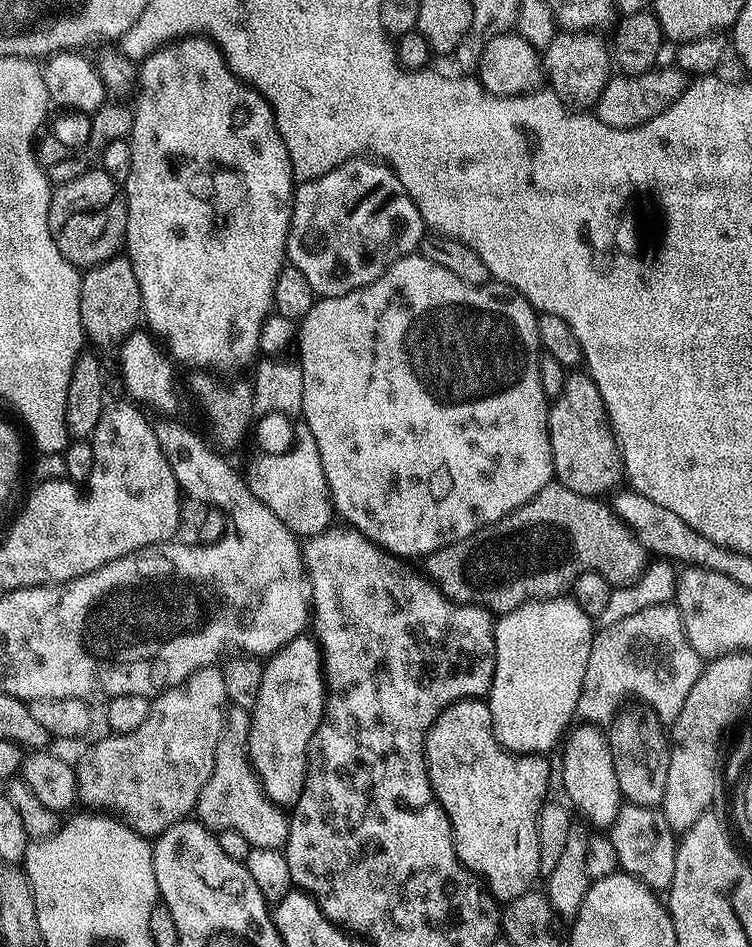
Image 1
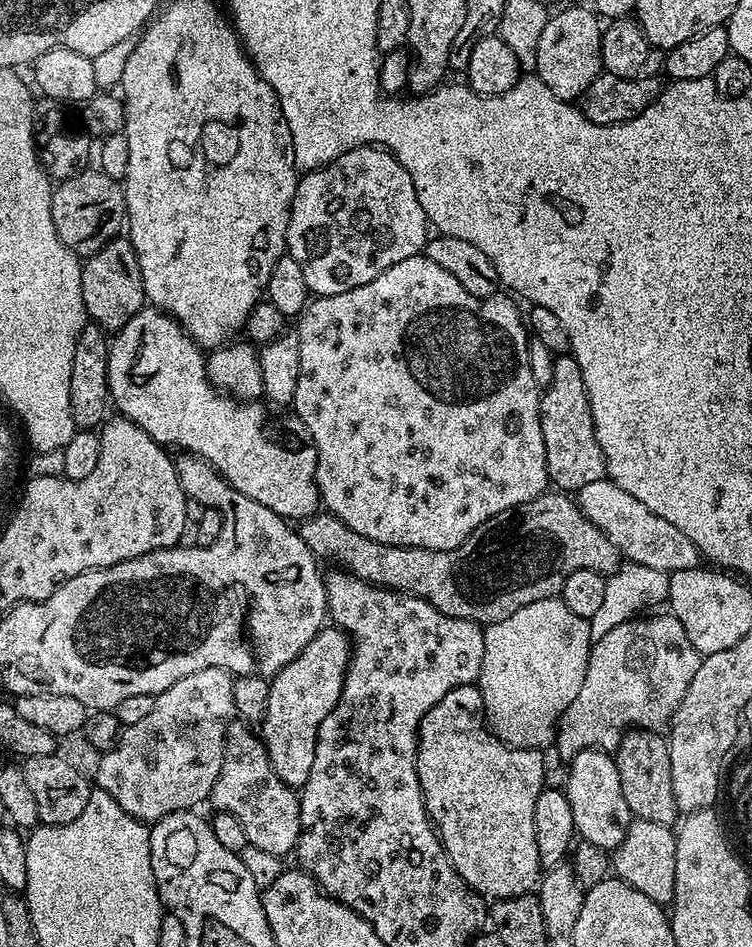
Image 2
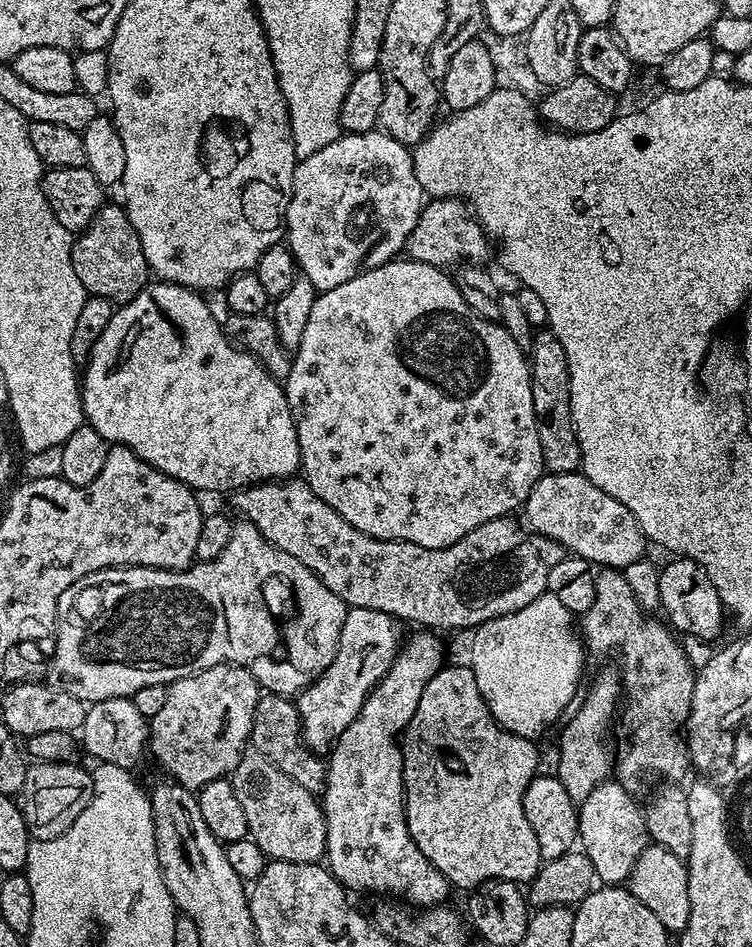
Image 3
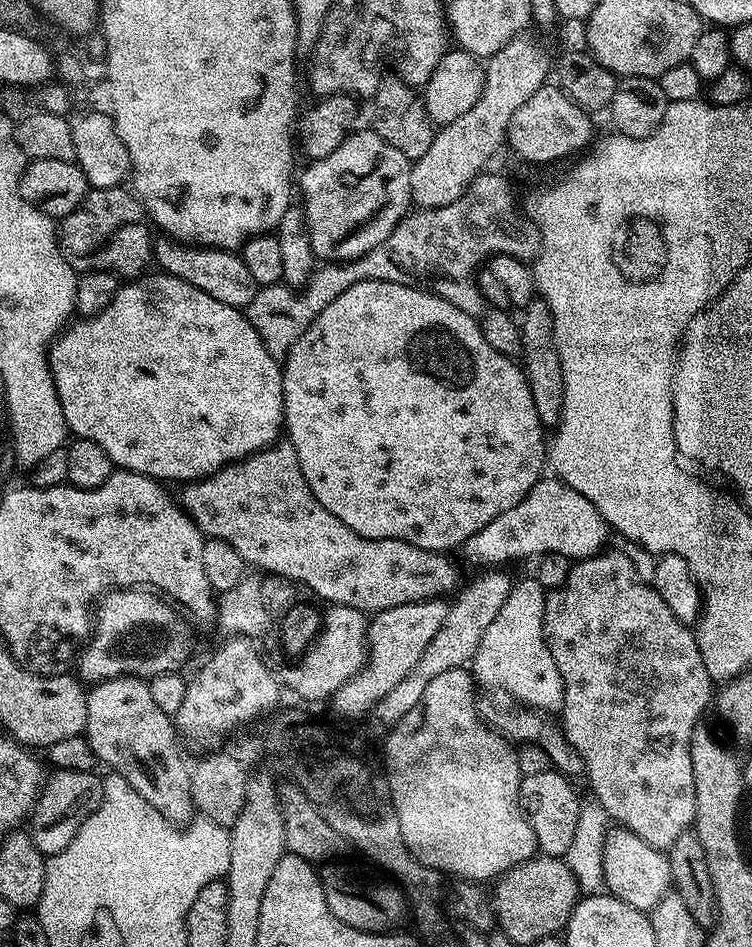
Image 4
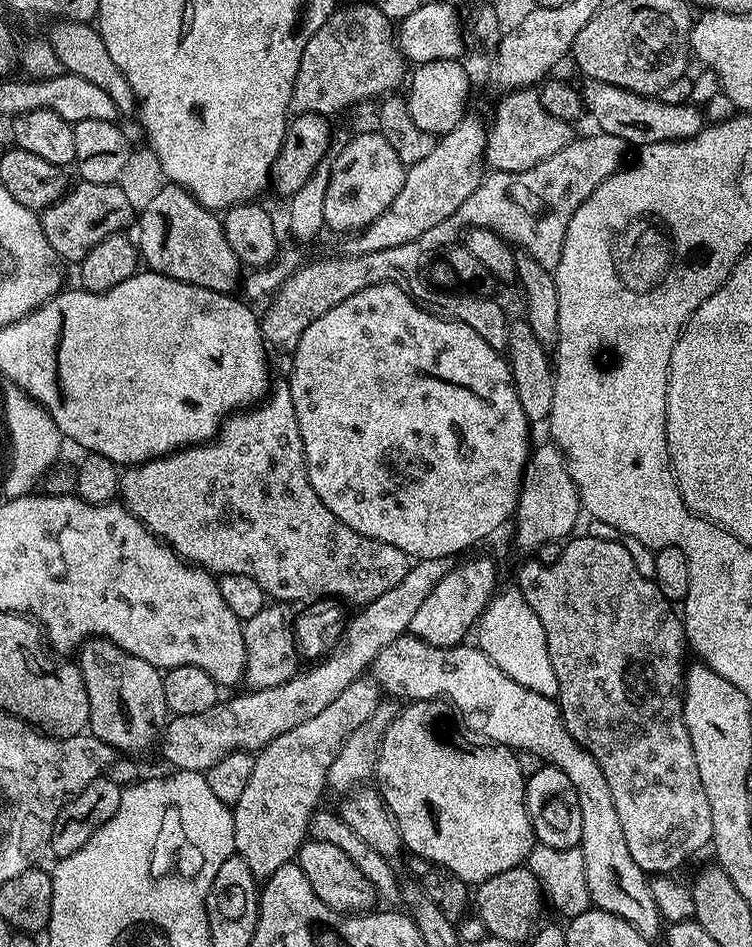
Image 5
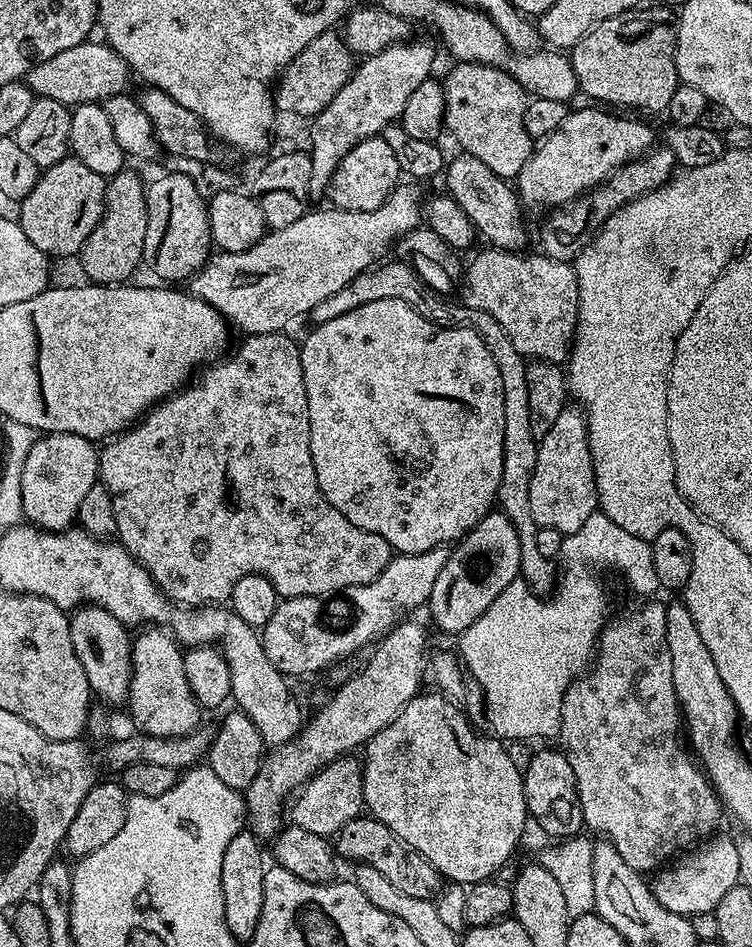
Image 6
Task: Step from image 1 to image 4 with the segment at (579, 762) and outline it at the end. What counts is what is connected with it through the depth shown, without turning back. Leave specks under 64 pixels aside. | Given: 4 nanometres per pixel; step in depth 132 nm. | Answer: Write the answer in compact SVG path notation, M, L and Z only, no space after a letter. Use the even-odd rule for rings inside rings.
M619 826L609 827L604 833L602 870L605 889L639 912L651 913L652 908L673 891L667 851L642 842L642 838Z

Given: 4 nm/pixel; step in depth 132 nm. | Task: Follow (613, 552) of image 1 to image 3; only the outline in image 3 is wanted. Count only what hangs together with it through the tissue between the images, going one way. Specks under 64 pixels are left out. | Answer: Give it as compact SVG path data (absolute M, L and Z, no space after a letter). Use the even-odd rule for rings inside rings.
M303 478L249 484L231 493L230 500L244 515L241 517L260 531L262 538L266 538L278 550L290 554L290 558L298 558L302 566L309 568L323 584L330 586L330 590L338 594L338 598L342 598L349 608L385 612L396 617L397 621L409 620L416 624L412 626L424 630L475 630L502 614L530 606L534 598L548 591L550 570L566 556L566 549L561 544L539 536L537 532L529 532L519 519L511 515L482 522L482 526L470 530L470 534L458 538L458 542L445 548L427 548L405 540L379 540L350 526L342 514L326 506L326 502L322 502L322 498L310 490Z

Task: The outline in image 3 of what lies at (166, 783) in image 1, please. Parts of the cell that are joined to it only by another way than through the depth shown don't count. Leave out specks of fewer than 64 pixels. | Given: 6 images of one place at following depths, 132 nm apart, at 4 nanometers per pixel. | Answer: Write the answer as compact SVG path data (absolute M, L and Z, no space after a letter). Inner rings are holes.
M219 664L213 668L207 668L197 672L194 676L187 676L181 680L176 680L173 684L167 685L168 693L166 694L166 706L162 706L162 711L154 714L150 722L150 756L153 756L166 771L169 772L171 779L184 788L198 790L215 780L222 780L231 777L232 772L238 766L240 757L244 755L250 744L252 734L252 719L254 718L254 706L258 704L258 698L262 695L262 689L256 683L254 677L248 673L246 668L240 668L237 664Z

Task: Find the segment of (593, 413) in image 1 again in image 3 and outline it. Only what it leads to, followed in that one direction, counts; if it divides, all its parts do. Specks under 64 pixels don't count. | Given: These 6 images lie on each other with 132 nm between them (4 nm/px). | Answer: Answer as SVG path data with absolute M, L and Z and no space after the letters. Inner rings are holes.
M540 330L533 335L530 367L534 414L538 426L538 438L542 442L545 469L549 473L558 474L577 471L580 466L580 447L572 425L572 411L568 401L570 374L566 366L566 350L562 350L562 342L558 342L558 338L551 330Z

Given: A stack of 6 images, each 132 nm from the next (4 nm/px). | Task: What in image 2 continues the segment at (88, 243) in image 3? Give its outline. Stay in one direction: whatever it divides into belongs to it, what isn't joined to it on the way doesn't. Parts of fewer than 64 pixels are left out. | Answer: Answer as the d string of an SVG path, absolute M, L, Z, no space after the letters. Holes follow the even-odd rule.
M117 238L111 240L102 250L83 261L80 269L82 278L82 302L85 317L97 324L109 334L119 332L134 314L145 307L144 287L142 286L142 270L138 266L138 254L131 240Z

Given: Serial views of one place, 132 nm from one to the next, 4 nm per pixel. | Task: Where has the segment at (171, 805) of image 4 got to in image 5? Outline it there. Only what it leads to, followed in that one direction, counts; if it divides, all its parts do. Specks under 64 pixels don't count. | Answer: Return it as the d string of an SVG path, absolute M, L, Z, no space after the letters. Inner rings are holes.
M103 638L87 640L79 649L79 656L78 667L84 676L86 694L90 702L88 728L91 735L106 742L120 754L144 752L151 744L153 747L159 741L160 734L170 716L166 706L166 690L161 669L150 666L150 662L142 662L142 658L134 658L134 654L126 654L126 650Z

